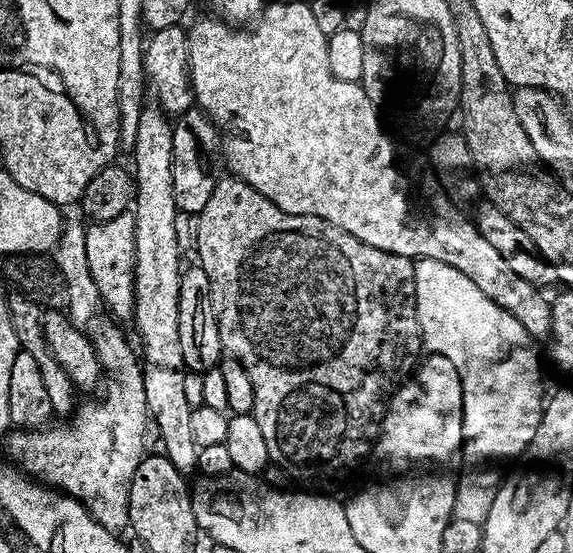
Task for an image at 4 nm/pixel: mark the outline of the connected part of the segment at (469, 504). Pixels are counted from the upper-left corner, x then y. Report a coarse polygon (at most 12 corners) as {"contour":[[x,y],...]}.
{"contour":[[415,260],[423,347],[463,383],[452,515],[482,523],[543,417],[533,337],[461,270]]}

